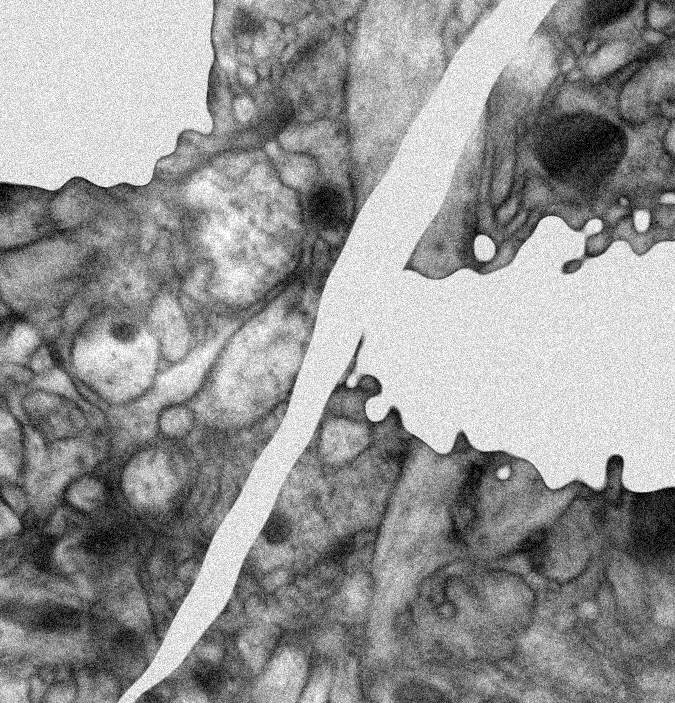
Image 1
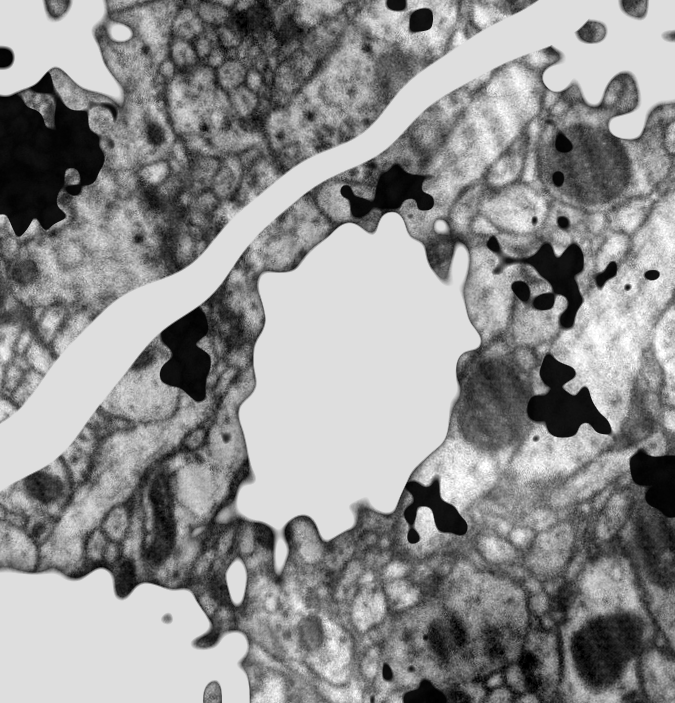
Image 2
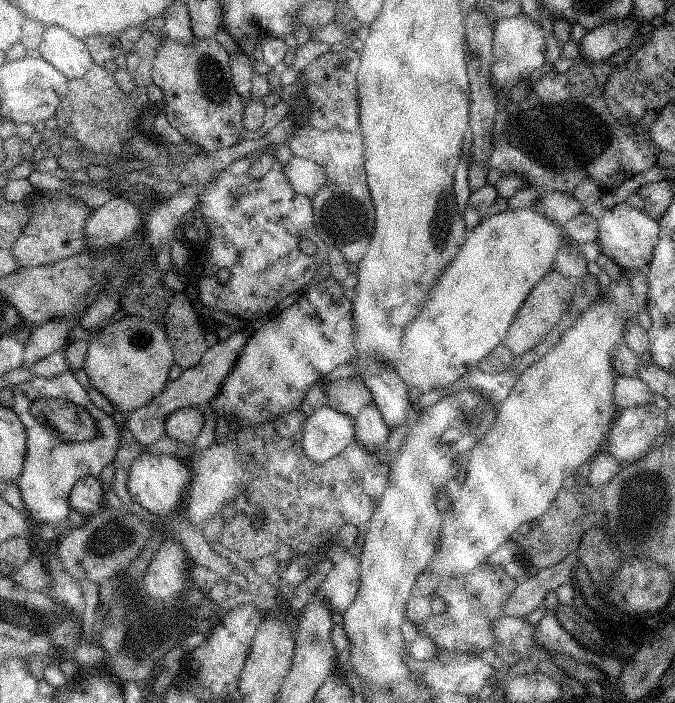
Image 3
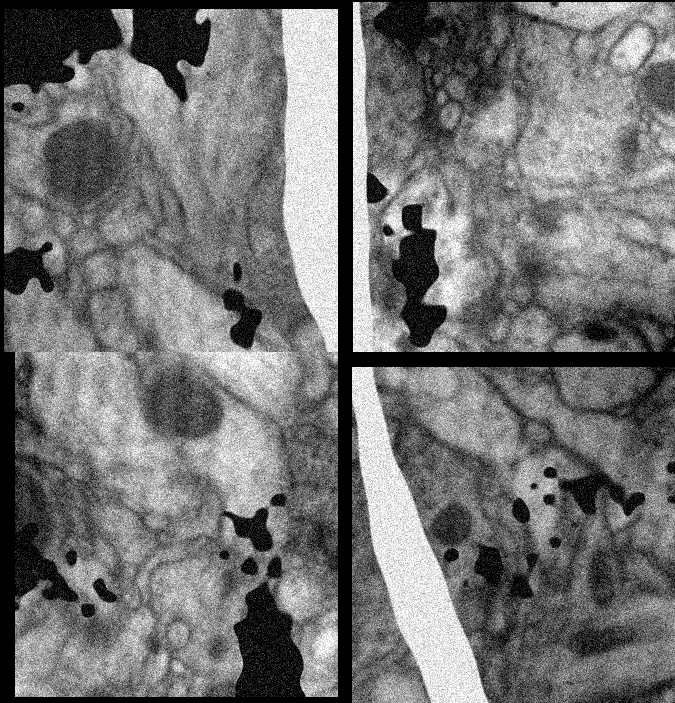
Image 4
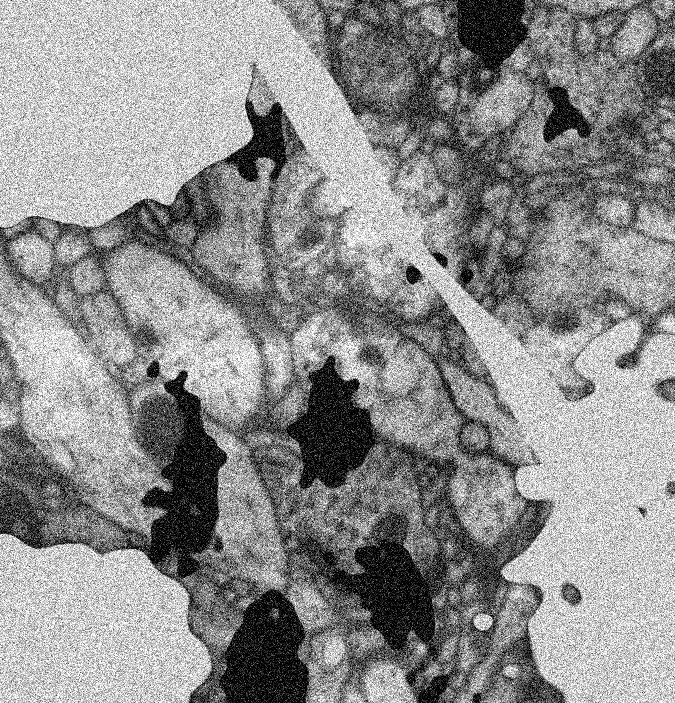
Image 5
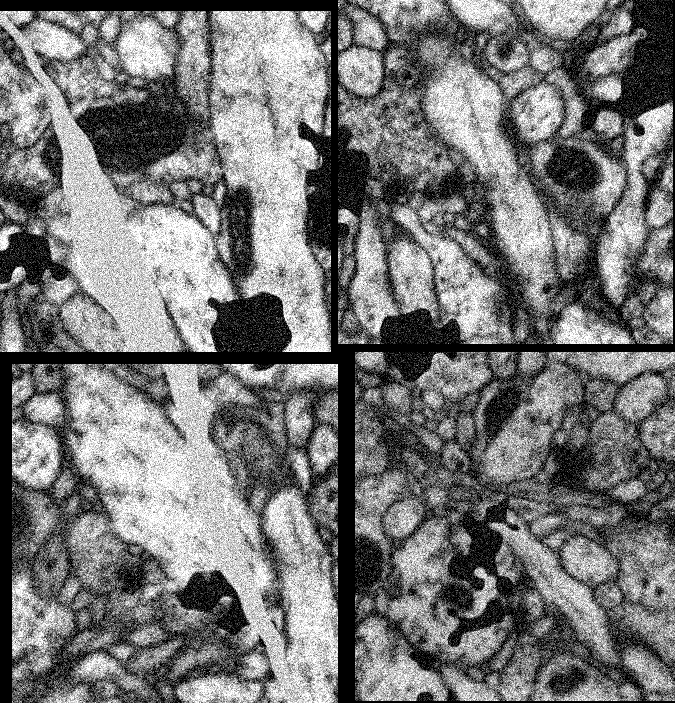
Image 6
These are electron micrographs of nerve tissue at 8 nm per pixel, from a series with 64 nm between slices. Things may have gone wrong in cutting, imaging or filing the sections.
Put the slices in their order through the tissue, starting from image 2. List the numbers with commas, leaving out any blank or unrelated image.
2, 4, 5, 1, 3, 6

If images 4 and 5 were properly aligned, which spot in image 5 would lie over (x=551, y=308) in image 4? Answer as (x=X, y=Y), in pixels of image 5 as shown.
(x=526, y=300)

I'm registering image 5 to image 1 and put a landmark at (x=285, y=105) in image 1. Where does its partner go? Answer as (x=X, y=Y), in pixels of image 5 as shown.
(x=407, y=92)

